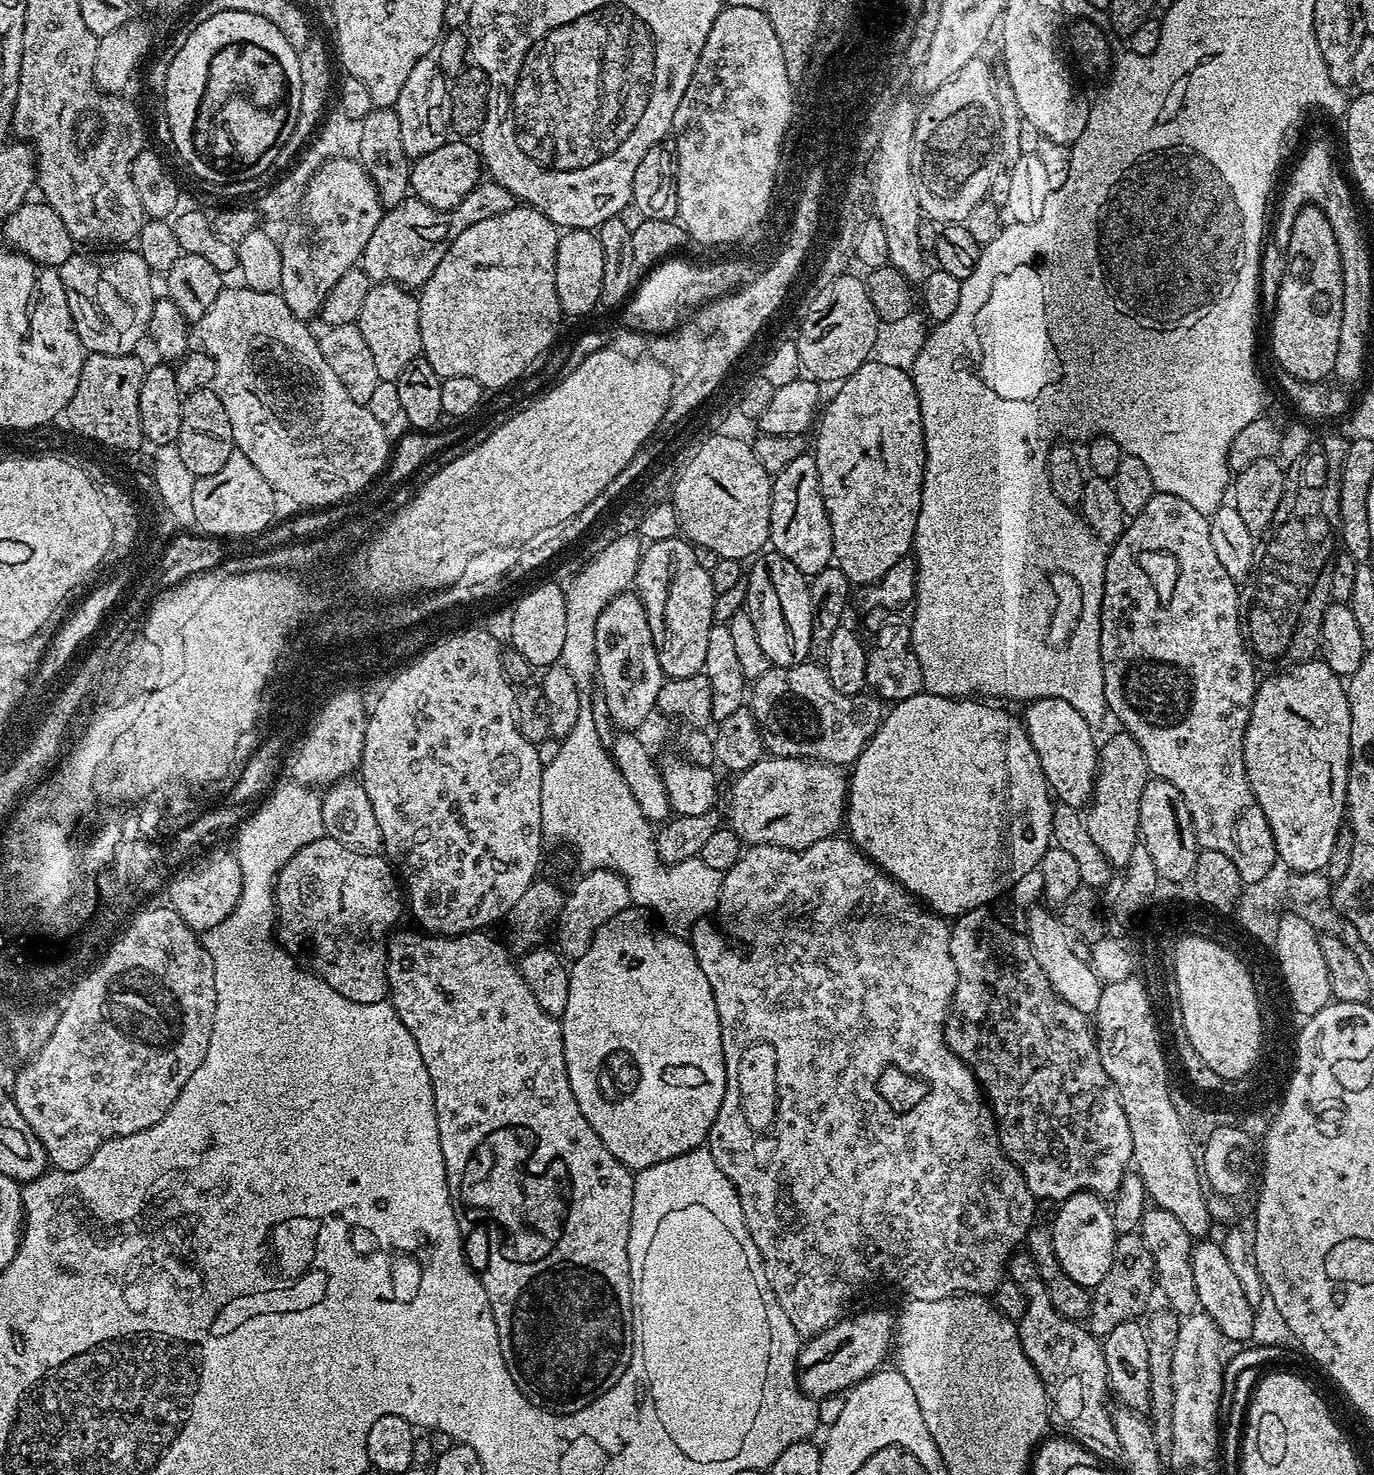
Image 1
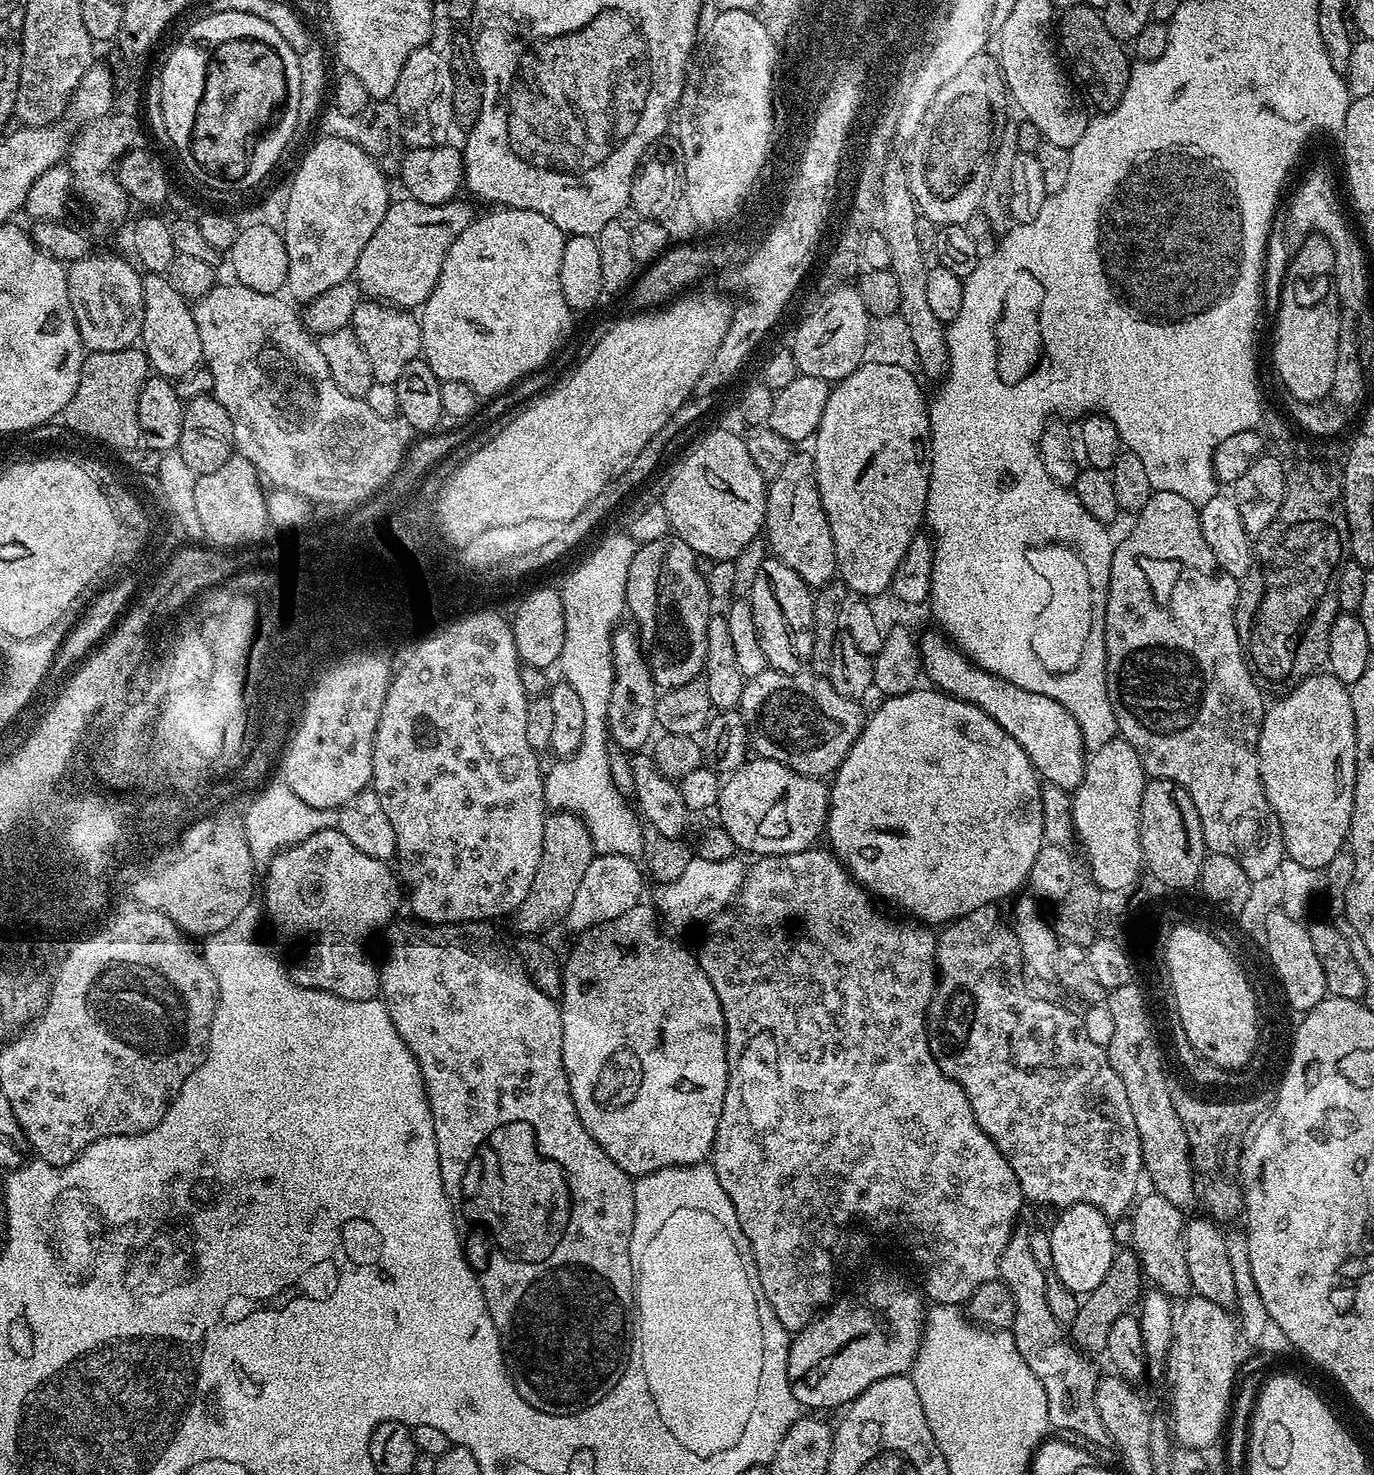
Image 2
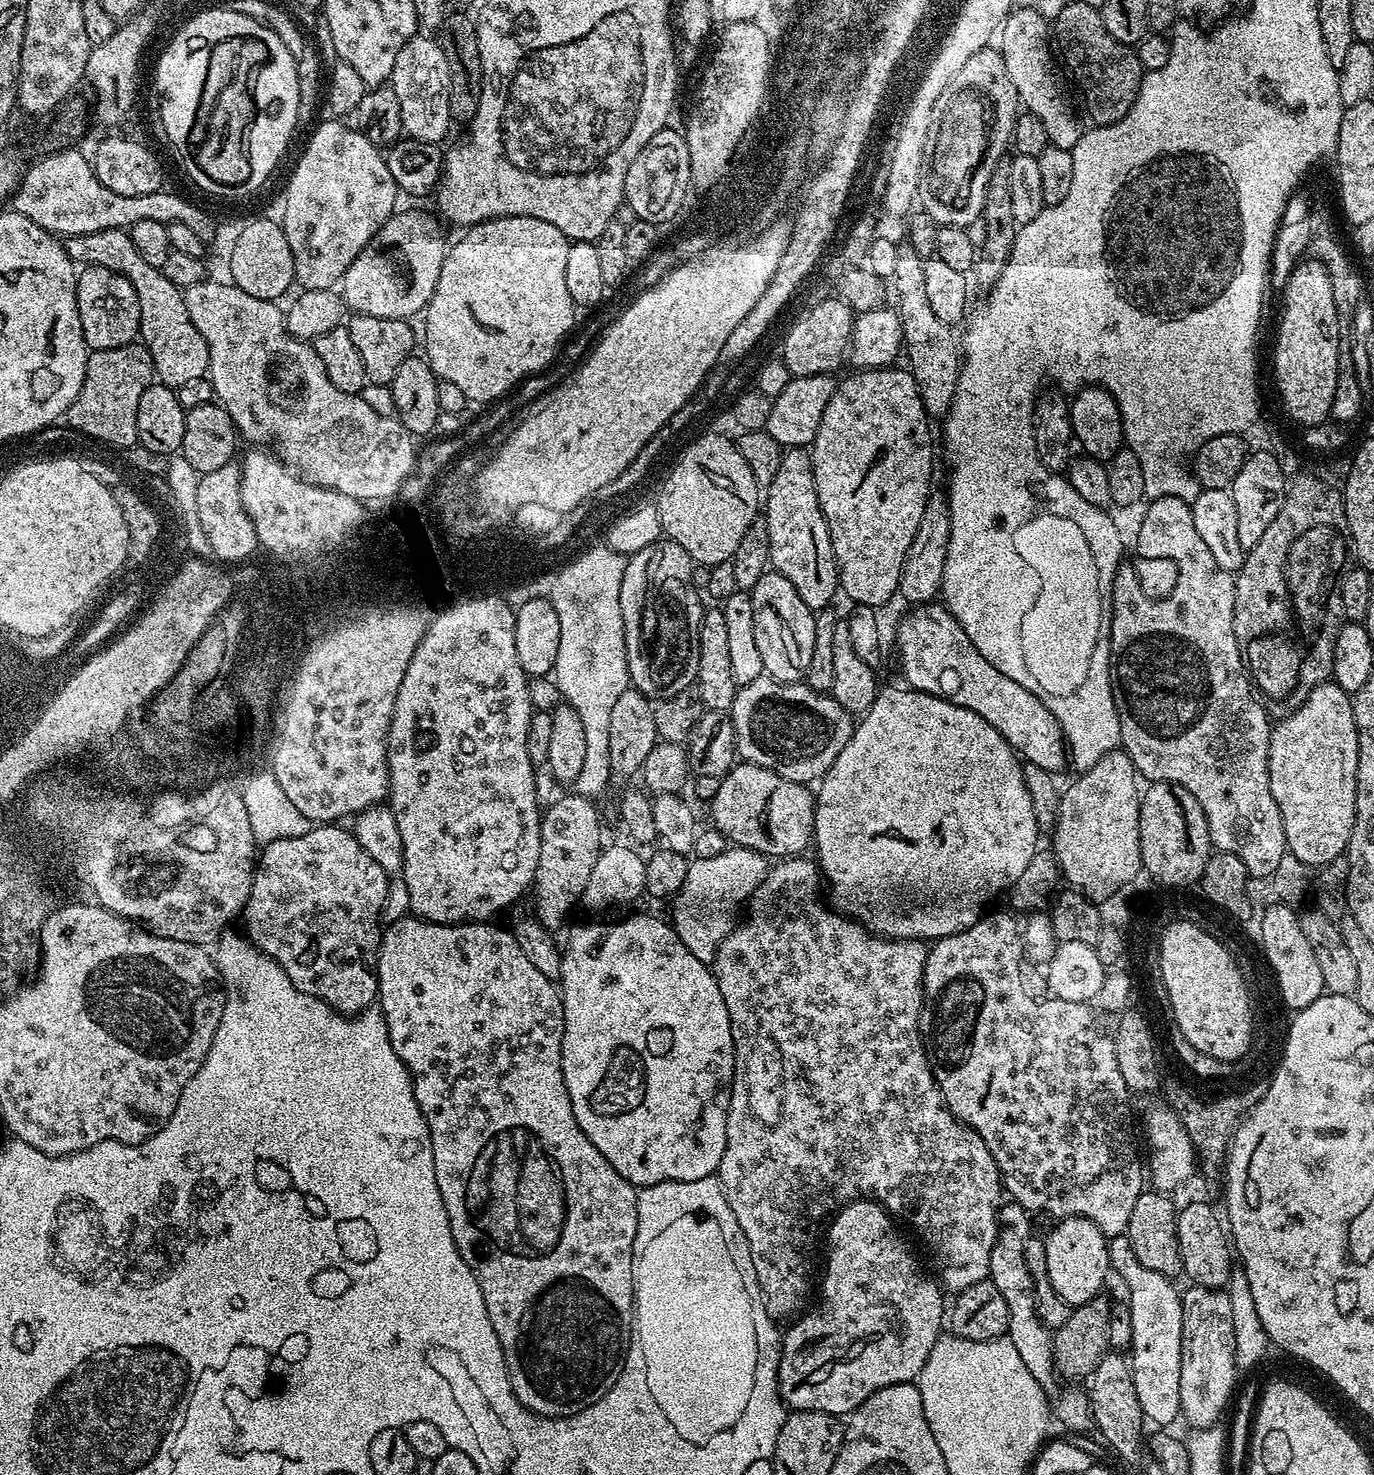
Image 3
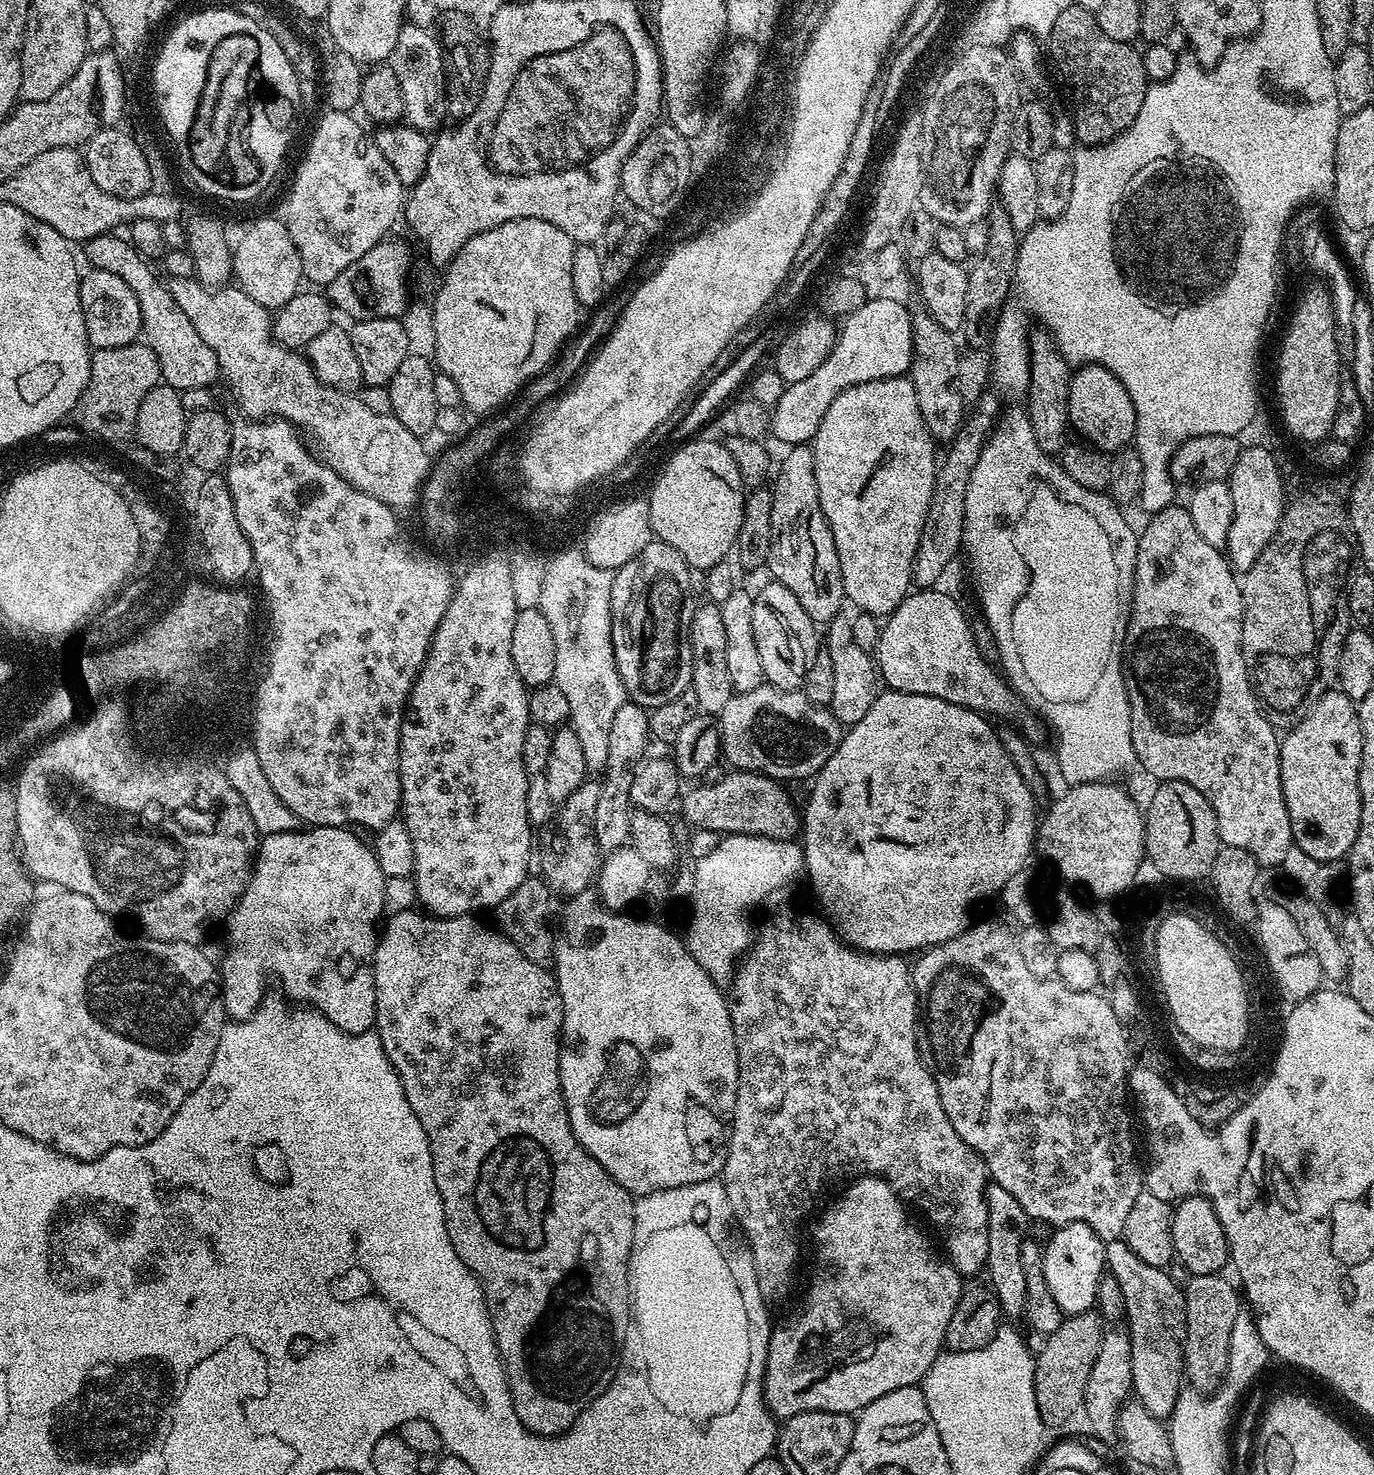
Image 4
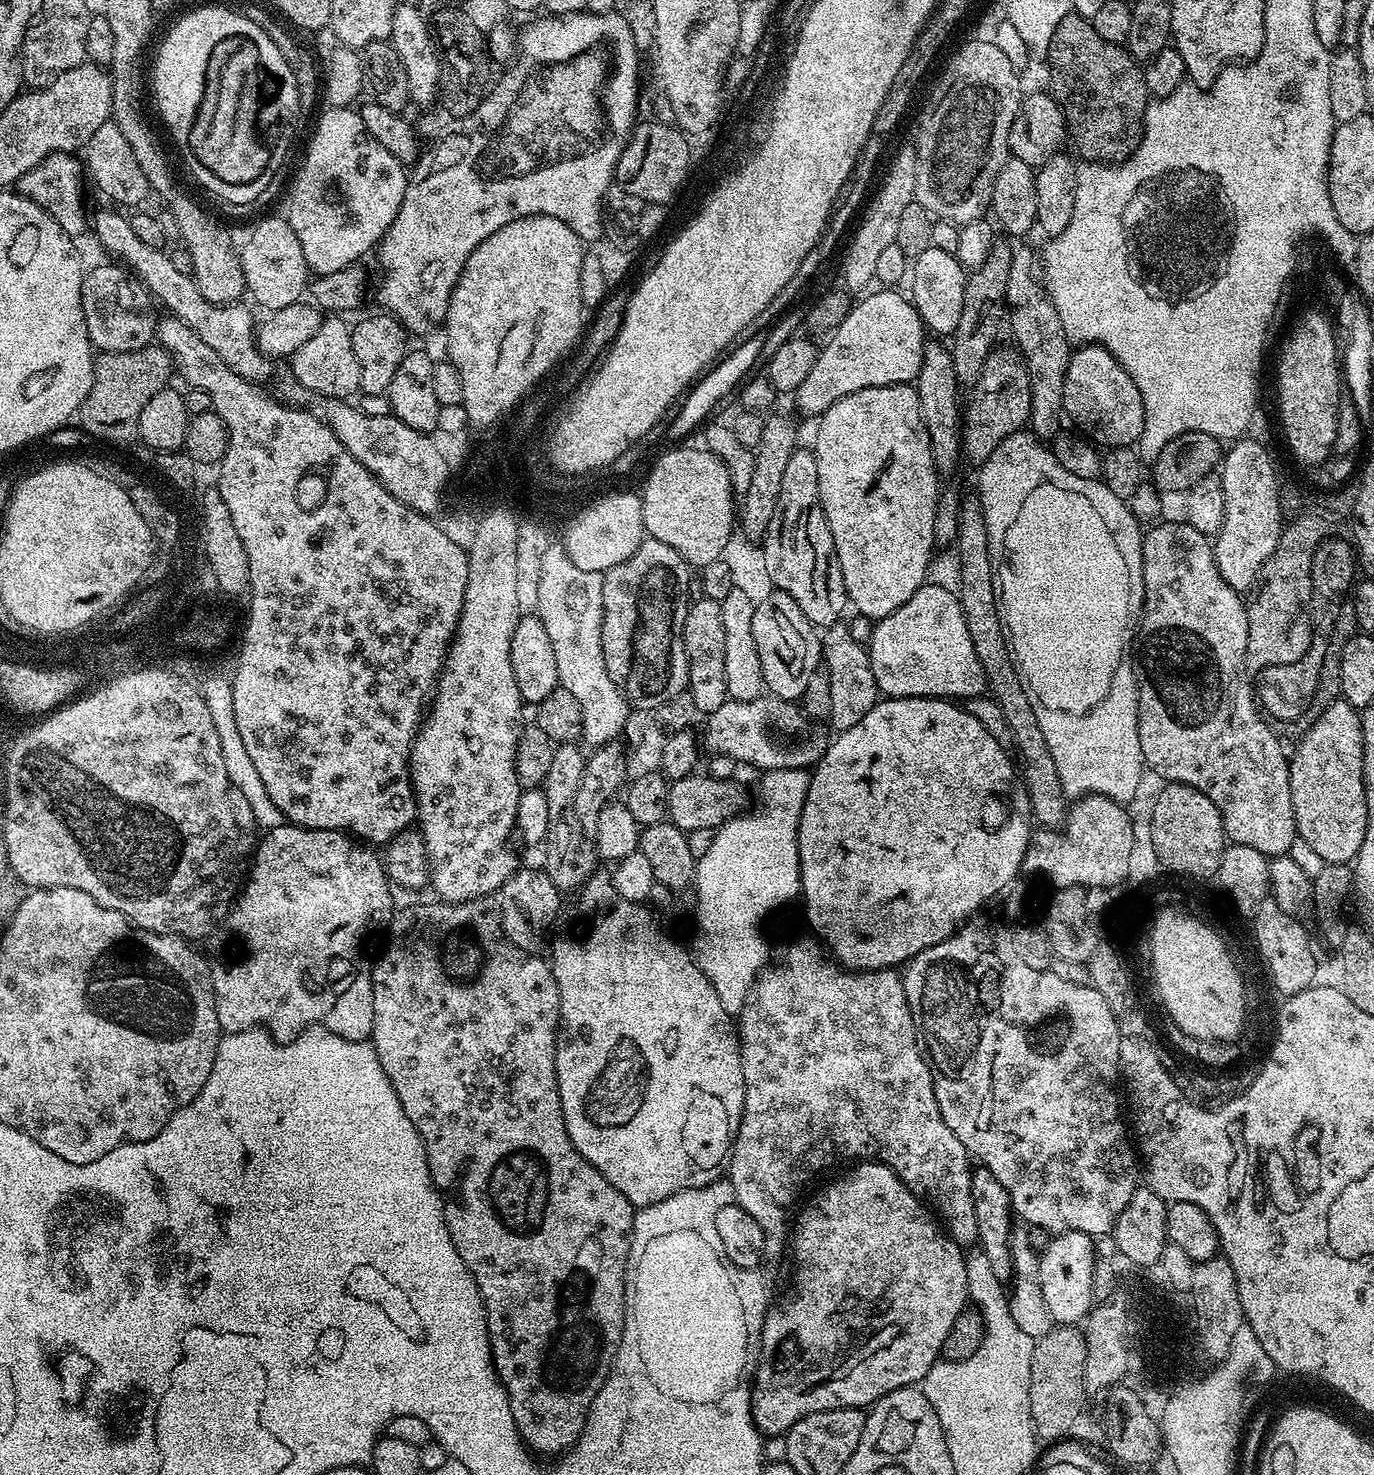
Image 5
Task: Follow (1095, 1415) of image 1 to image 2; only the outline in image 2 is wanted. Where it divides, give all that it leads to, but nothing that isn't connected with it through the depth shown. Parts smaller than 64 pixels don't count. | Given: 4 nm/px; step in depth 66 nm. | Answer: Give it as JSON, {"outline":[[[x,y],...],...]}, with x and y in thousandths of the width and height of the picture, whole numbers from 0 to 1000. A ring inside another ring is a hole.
{"outline":[[[737,835],[728,851],[726,867],[733,872],[735,877],[738,877],[738,896],[735,901],[738,913],[741,913],[741,918],[744,918],[747,926],[753,929],[753,934],[755,934],[755,937],[758,937],[758,942],[761,942],[763,966],[766,969],[780,967],[793,978],[806,980],[807,975],[799,961],[798,953],[799,929],[792,923],[794,921],[780,911],[775,898],[764,891],[764,885],[761,883],[761,862],[761,858],[757,857],[753,847],[750,847],[748,835]]]}

